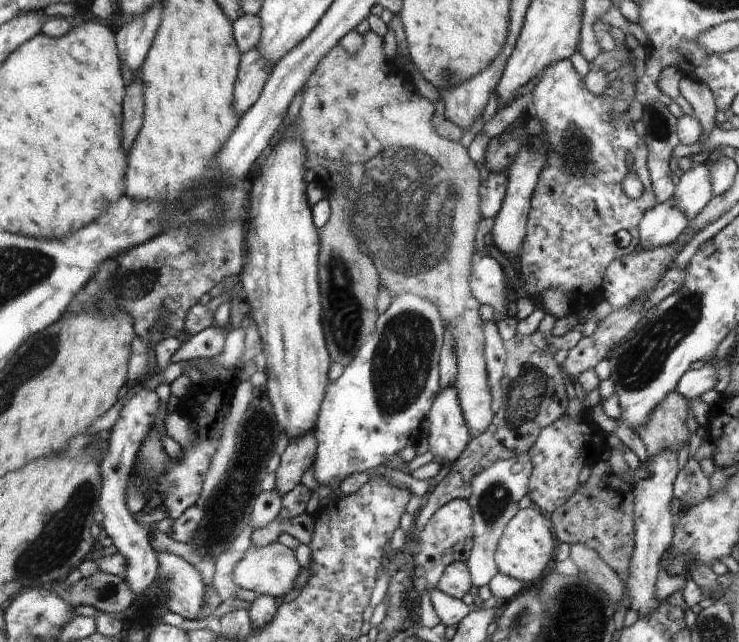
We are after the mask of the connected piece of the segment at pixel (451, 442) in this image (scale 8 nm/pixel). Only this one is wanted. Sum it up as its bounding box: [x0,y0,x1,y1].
[426,386,470,466]

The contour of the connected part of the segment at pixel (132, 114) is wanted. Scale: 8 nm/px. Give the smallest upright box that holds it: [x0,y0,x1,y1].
[122,82,144,153]

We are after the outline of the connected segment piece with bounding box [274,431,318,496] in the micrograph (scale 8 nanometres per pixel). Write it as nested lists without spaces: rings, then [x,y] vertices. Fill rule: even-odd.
[[[308,431],[296,440],[289,440],[275,471],[274,490],[278,494],[284,496],[294,486],[301,484],[302,476],[316,460],[317,446],[315,431]]]

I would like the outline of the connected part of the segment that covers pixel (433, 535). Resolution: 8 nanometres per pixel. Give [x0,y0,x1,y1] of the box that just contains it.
[414,499,474,593]

